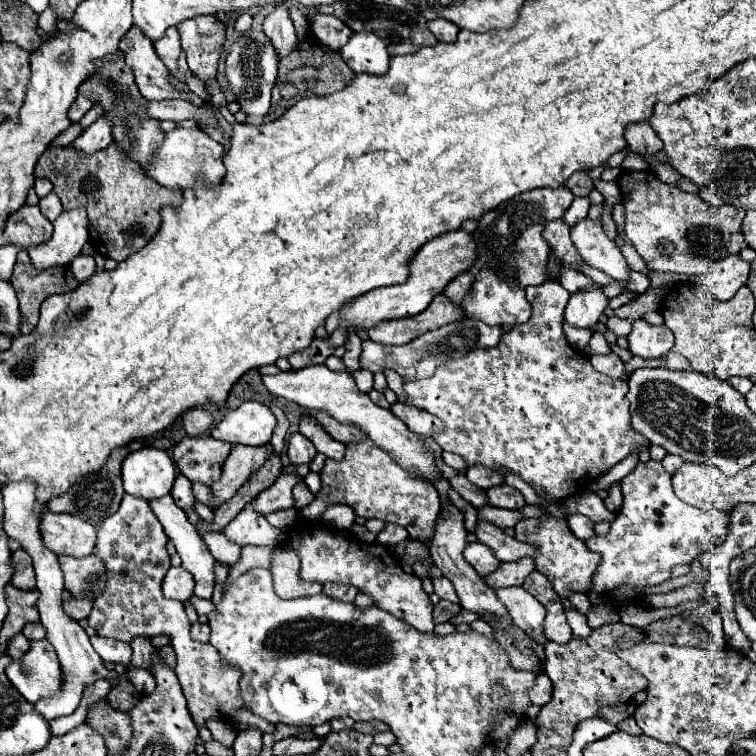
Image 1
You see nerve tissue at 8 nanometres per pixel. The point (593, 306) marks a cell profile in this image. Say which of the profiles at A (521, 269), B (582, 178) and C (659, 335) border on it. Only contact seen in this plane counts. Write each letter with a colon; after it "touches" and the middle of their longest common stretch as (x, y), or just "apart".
A: apart
B: apart
C: apart

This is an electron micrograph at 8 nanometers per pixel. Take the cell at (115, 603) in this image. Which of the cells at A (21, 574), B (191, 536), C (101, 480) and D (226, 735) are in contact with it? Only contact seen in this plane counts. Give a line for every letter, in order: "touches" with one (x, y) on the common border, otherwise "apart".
A: apart
B: touches (158, 520)
C: touches (112, 513)
D: touches (217, 718)

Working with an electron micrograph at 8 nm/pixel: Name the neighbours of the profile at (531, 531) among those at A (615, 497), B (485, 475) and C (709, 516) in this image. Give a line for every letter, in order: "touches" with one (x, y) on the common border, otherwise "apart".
A: apart
B: apart
C: touches (597, 566)

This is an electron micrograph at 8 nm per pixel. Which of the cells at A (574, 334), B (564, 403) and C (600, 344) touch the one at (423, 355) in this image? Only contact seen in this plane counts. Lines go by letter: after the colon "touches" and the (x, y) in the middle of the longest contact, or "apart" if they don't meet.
A: apart
B: touches (454, 359)
C: apart

